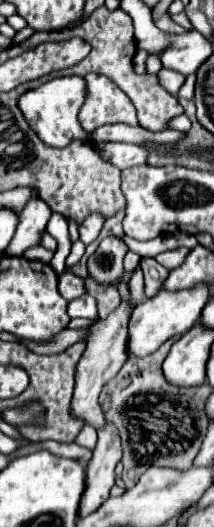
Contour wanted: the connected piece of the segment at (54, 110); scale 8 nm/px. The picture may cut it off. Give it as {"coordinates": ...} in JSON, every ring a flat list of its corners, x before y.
{"coordinates":[[59,77,59,79,51,79,45,85,31,89,27,93,23,93,17,101,25,121,29,123,29,127,37,133,37,137,49,145,49,147,67,147,73,141,91,141,91,135,81,127,81,123,77,121,77,113,79,107,85,99,85,83,81,77]]}

